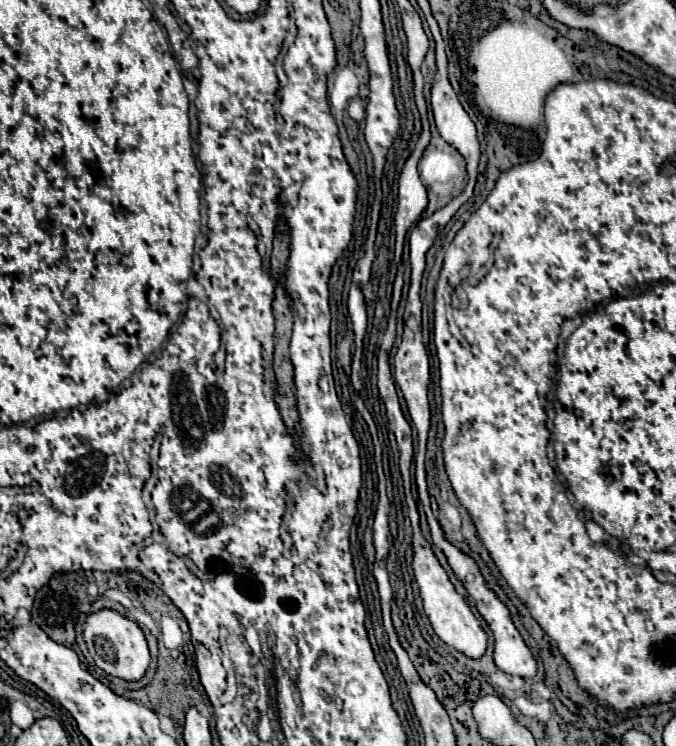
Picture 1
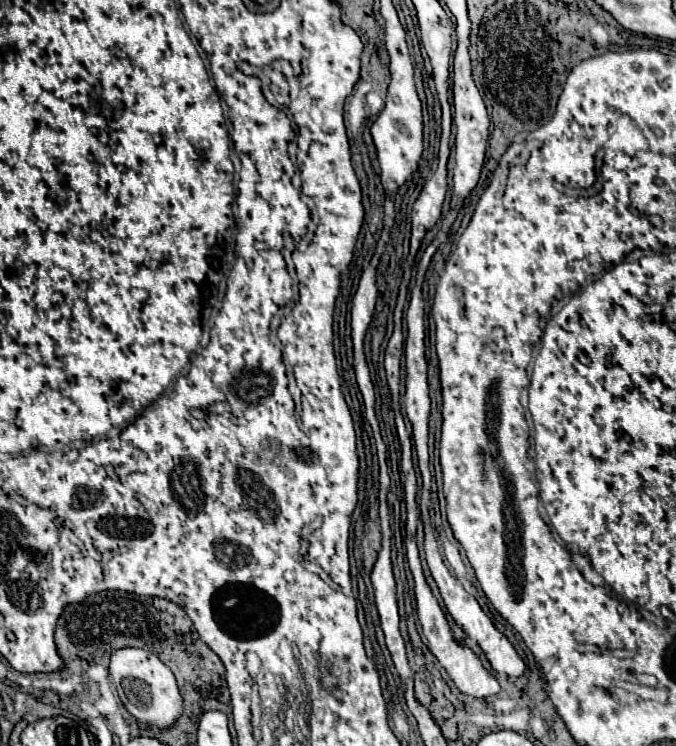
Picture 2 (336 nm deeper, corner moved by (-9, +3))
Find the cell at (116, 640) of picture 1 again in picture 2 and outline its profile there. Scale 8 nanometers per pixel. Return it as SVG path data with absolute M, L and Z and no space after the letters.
M137 647L117 649L111 653L109 675L117 689L119 699L123 701L127 711L135 719L139 719L139 723L171 727L175 719L181 715L181 695L175 683L175 675L165 663L161 663L161 659L155 653Z

